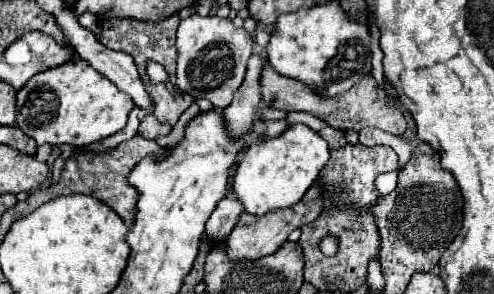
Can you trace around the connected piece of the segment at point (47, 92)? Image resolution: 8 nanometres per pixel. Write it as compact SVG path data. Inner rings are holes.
M74 58L36 74L36 78L30 78L30 82L18 90L16 126L20 126L20 130L32 136L38 144L88 146L122 130L132 106L132 98L114 82L104 78L104 74L94 70L86 60Z

